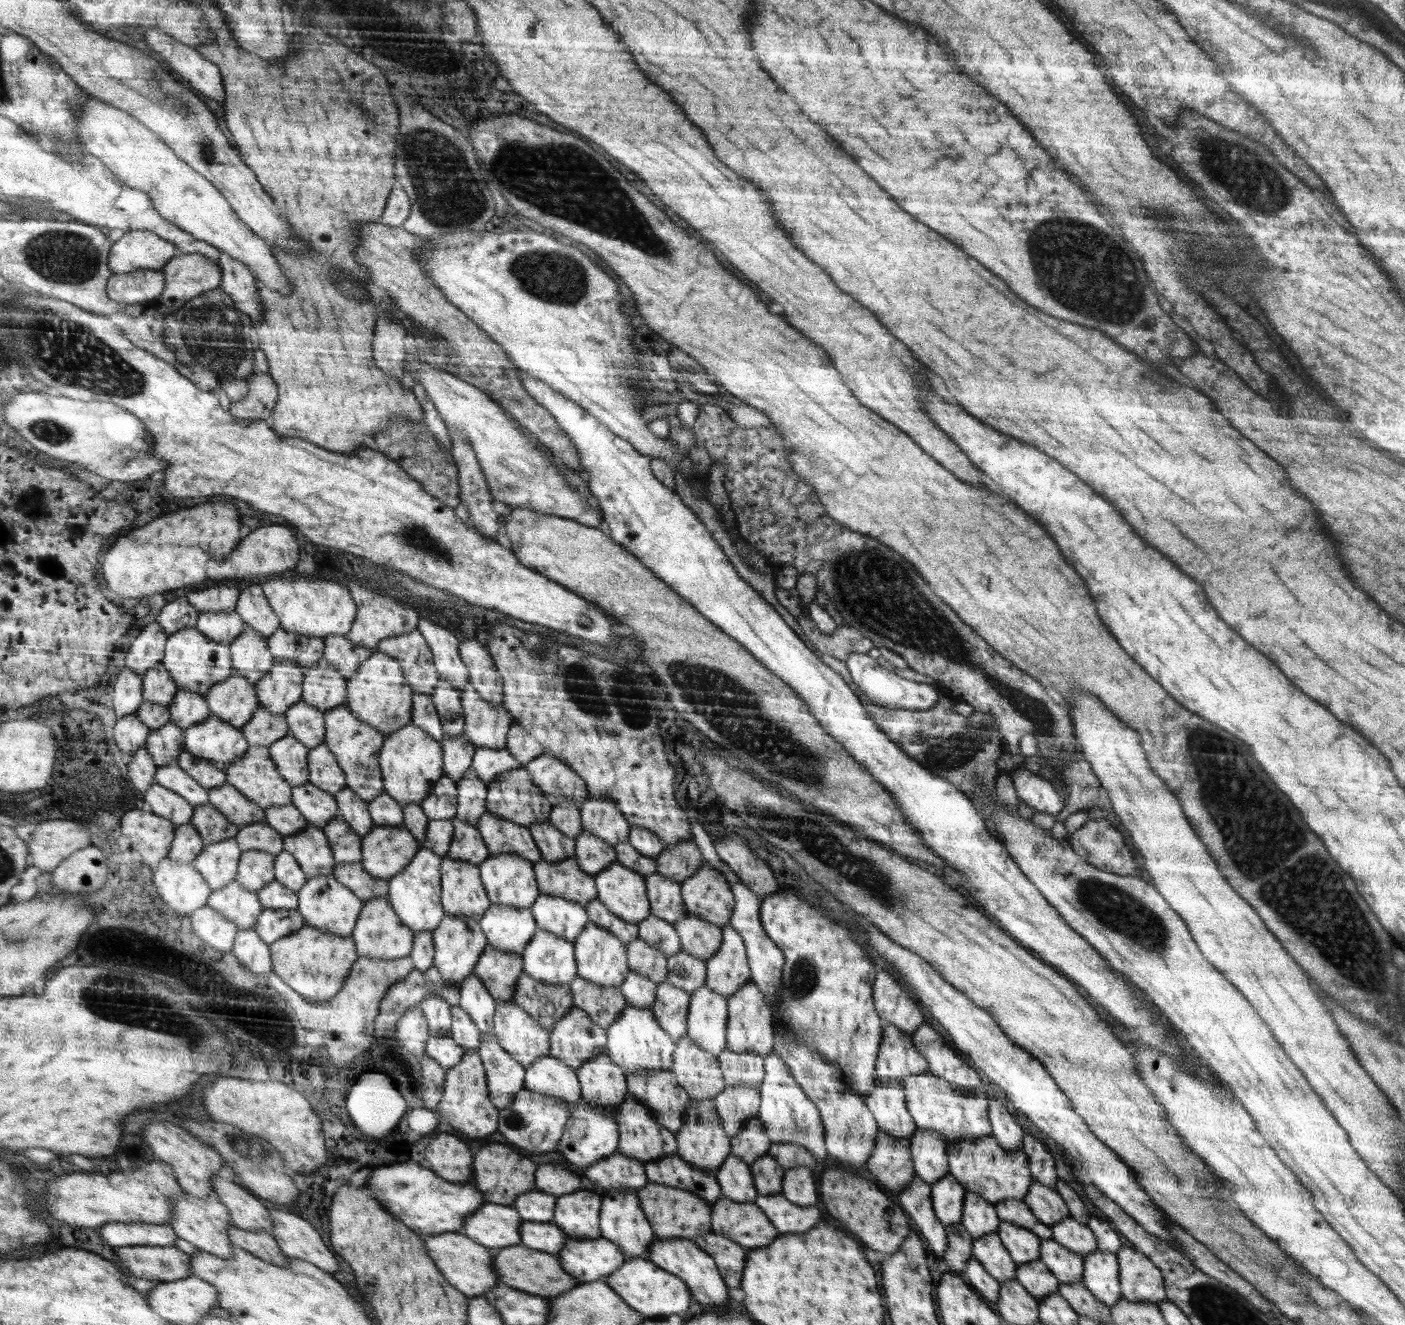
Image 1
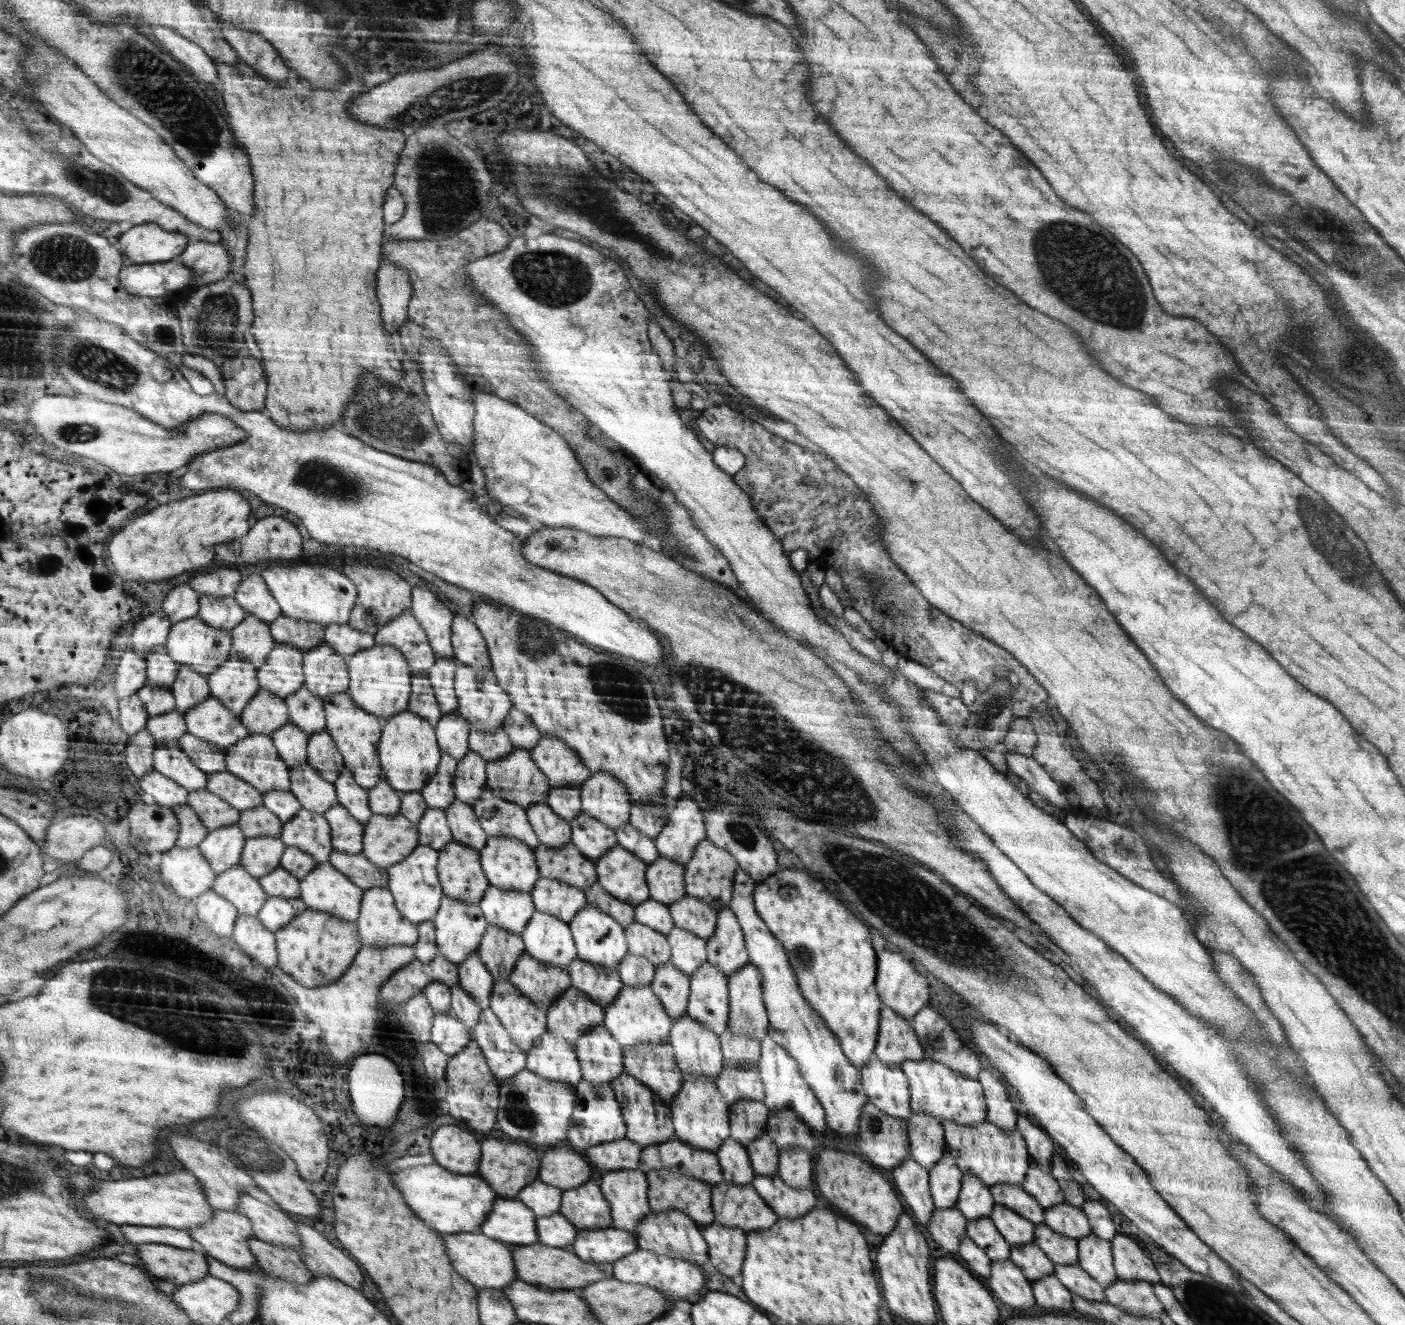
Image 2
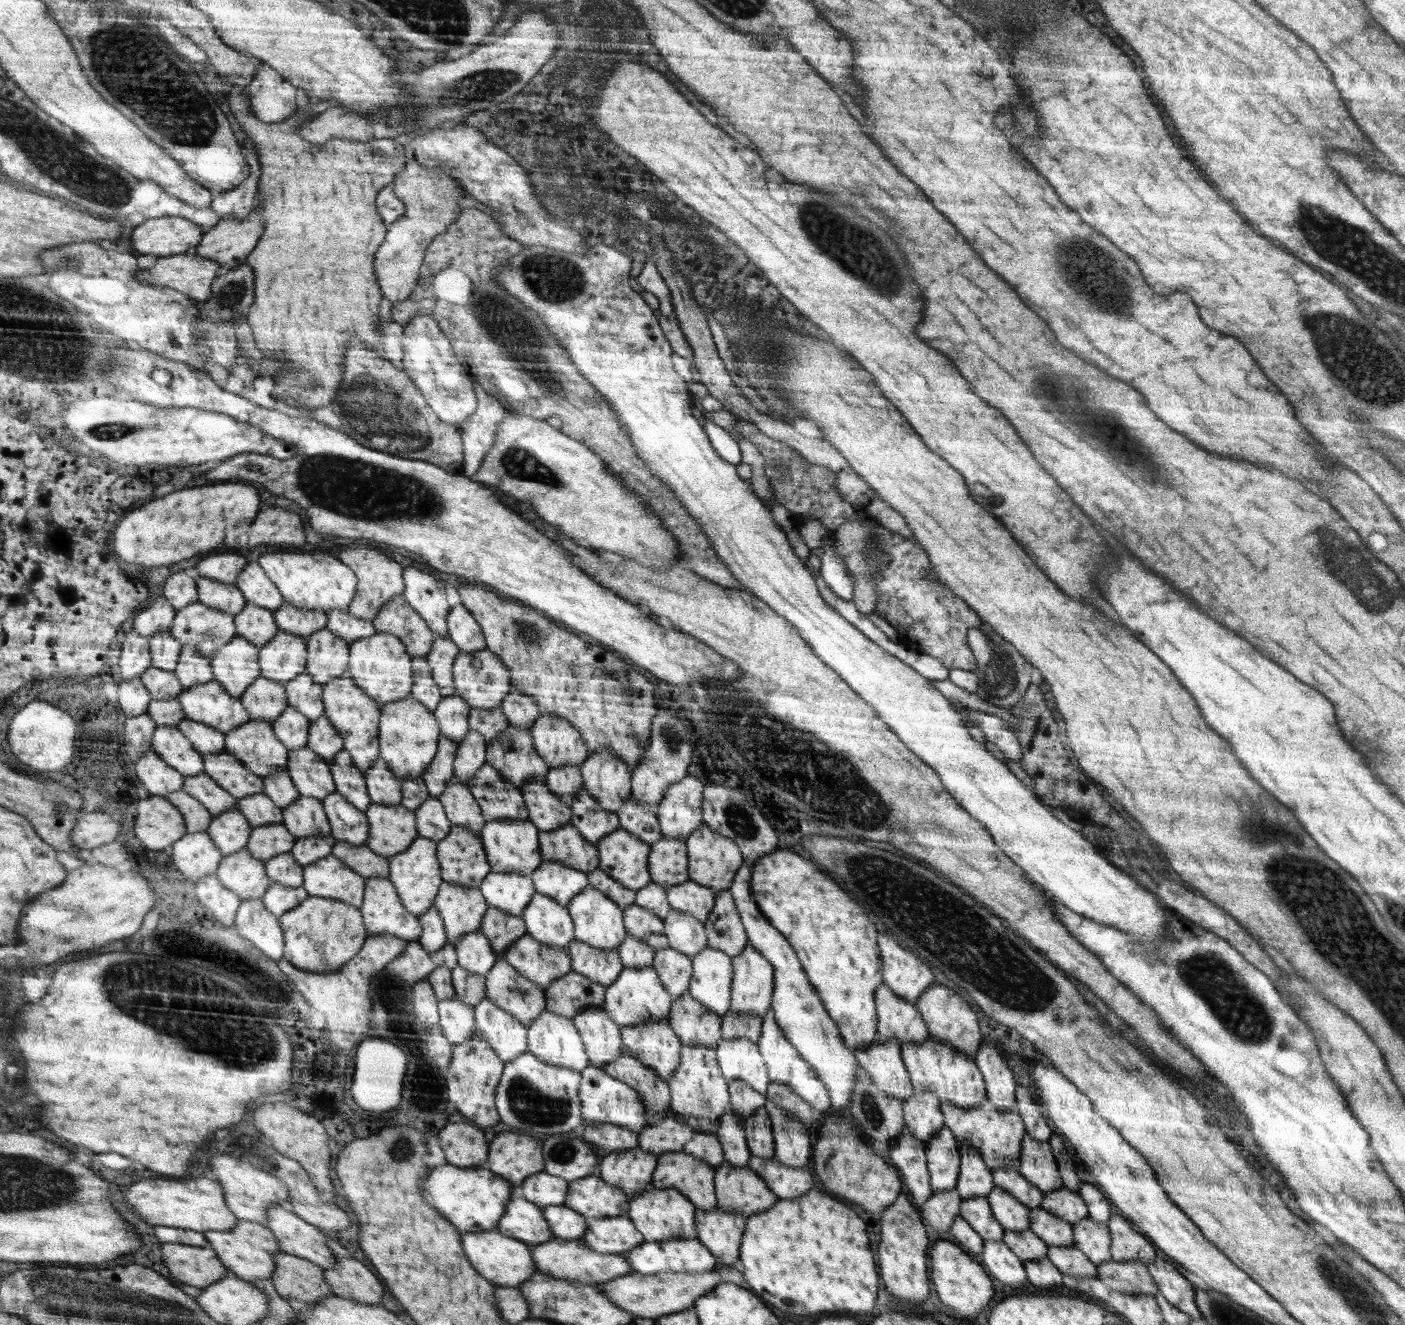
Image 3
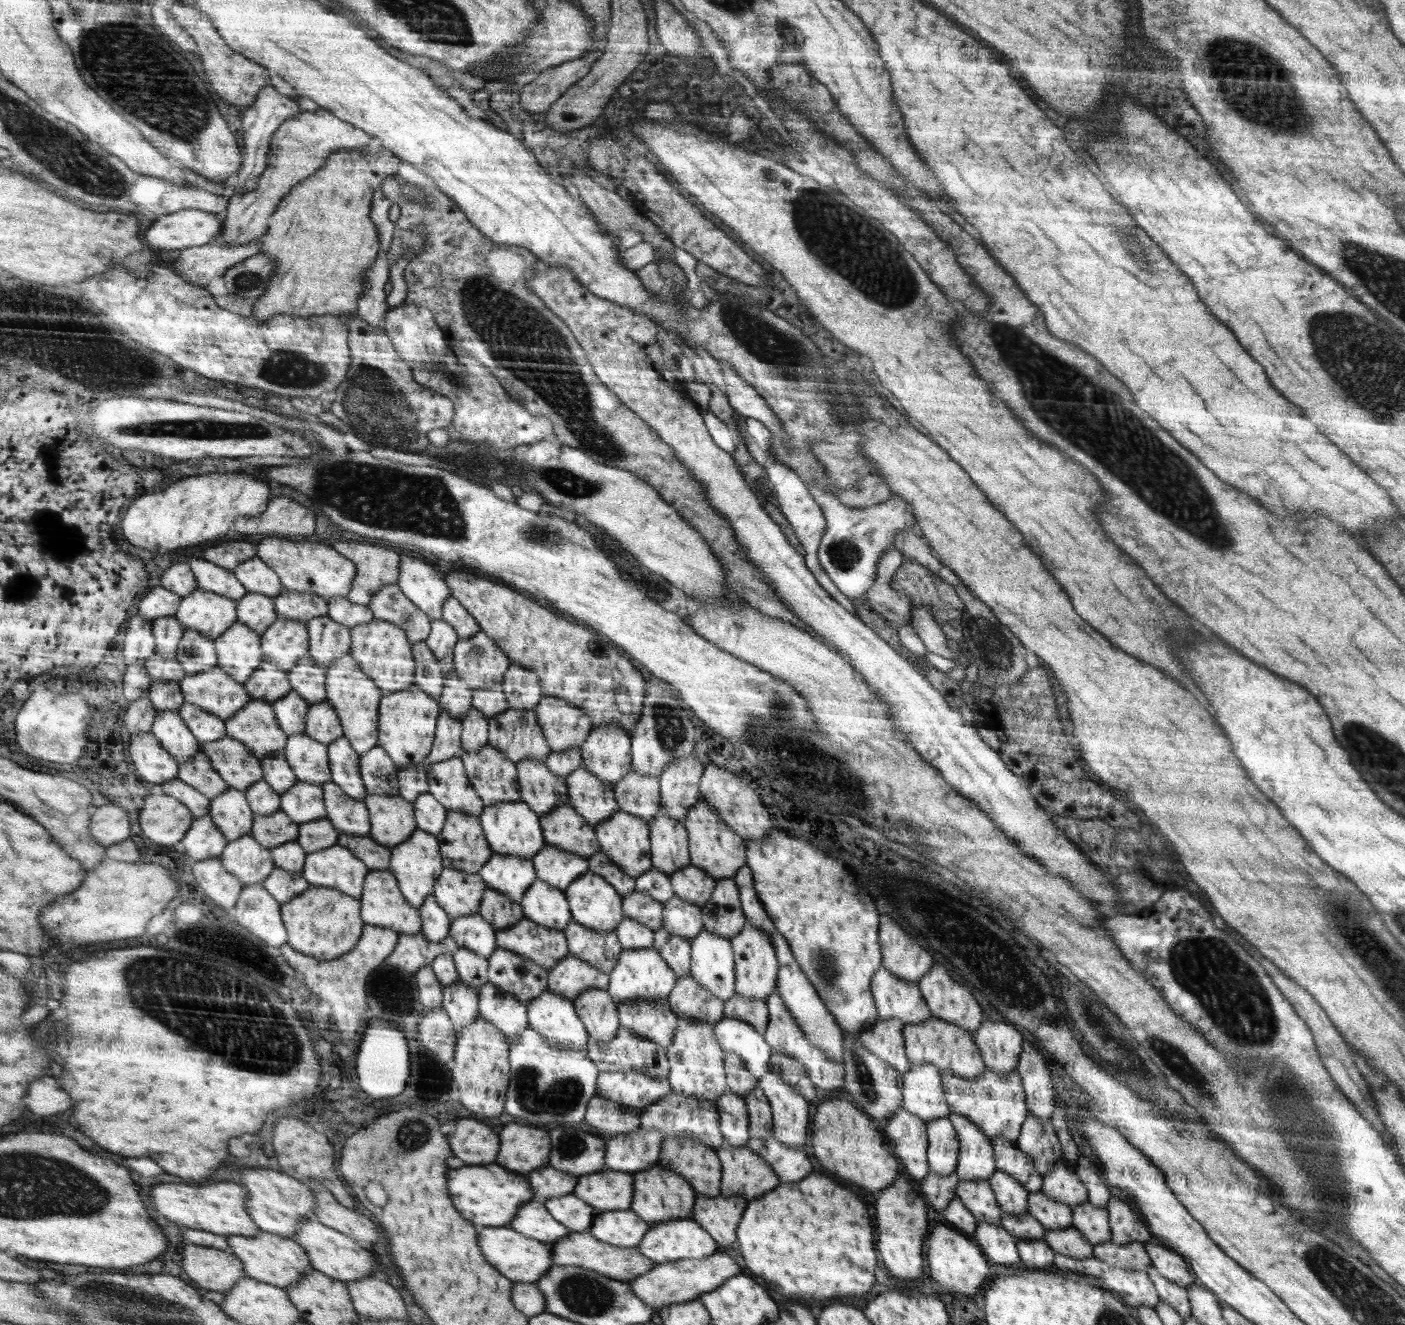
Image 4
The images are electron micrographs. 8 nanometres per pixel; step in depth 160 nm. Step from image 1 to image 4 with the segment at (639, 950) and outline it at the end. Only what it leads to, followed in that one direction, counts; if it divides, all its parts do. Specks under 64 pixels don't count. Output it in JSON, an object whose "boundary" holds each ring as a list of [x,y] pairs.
{"boundary":[[[630,892],[623,898],[623,916],[633,918],[654,932],[663,926],[663,904],[646,894]]]}

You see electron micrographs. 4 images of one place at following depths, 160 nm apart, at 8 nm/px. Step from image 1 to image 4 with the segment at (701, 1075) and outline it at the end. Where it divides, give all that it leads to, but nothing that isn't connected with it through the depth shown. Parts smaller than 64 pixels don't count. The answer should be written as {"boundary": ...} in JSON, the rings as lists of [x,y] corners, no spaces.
{"boundary":[[[691,973],[675,982],[667,999],[671,1009],[680,1019],[702,1021],[714,1028],[725,1016],[726,1002],[706,990]]]}

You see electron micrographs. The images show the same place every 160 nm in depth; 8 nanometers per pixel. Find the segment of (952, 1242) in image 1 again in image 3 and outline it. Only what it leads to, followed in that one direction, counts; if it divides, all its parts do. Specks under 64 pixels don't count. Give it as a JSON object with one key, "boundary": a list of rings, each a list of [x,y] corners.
{"boundary":[[[959,1190],[933,1191],[931,1197],[921,1206],[923,1217],[942,1237],[950,1235],[950,1228],[959,1217],[963,1199]]]}

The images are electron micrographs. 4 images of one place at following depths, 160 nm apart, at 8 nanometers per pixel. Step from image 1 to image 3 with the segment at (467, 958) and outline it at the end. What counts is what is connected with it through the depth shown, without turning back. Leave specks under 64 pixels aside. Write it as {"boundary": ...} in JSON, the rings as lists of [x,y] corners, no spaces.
{"boundary":[[[443,882],[434,905],[442,917],[450,944],[463,934],[480,929],[485,912],[490,908],[479,889],[448,882]]]}

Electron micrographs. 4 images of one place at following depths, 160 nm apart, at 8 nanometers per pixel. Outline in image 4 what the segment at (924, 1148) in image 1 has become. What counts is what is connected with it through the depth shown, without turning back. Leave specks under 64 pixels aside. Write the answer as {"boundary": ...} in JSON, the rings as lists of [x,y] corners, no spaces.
{"boundary":[[[932,1063],[911,1065],[903,1074],[903,1107],[924,1122],[948,1116],[950,1106],[944,1098],[937,1066]]]}

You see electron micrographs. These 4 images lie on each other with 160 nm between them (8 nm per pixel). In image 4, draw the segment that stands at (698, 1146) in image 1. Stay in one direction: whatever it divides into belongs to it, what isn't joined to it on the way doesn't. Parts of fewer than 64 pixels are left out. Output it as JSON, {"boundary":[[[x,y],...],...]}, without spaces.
{"boundary":[[[679,1018],[672,1044],[667,1046],[666,1051],[670,1063],[667,1079],[673,1092],[684,1095],[684,1098],[696,1098],[715,1104],[719,1096],[728,1090],[726,1056],[708,1023]]]}

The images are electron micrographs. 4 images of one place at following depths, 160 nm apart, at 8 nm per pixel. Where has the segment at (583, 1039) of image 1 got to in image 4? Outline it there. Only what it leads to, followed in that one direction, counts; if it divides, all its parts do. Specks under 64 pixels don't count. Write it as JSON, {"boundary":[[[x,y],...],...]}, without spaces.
{"boundary":[[[569,953],[563,961],[552,968],[548,984],[553,993],[574,1002],[583,990],[596,987],[607,990],[610,976]]]}

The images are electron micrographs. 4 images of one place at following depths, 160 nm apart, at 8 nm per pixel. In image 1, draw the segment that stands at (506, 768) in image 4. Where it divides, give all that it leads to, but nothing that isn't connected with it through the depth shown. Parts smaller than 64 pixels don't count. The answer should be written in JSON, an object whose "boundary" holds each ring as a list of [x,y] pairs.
{"boundary":[[[486,810],[478,820],[477,830],[486,843],[490,856],[496,854],[516,854],[526,858],[533,865],[540,862],[542,852],[536,846],[531,830],[518,826],[518,823],[500,818]]]}

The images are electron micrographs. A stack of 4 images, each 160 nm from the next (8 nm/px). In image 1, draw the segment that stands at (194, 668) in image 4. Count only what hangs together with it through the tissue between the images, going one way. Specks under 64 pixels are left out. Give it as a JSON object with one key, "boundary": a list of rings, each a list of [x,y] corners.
{"boundary":[[[180,689],[169,707],[172,721],[177,722],[185,731],[192,728],[192,725],[208,720],[213,713],[206,695],[188,689]]]}

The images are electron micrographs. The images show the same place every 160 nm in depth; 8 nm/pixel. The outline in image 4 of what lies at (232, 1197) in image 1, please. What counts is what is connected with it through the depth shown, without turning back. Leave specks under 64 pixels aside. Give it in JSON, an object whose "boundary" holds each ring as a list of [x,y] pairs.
{"boundary":[[[315,1218],[301,1220],[299,1222],[299,1232],[292,1239],[307,1252],[315,1270],[331,1275],[332,1278],[340,1281],[360,1280],[372,1274],[374,1268],[376,1268],[376,1258],[368,1250],[364,1250],[362,1246],[356,1246],[355,1239],[334,1227],[326,1226]]]}

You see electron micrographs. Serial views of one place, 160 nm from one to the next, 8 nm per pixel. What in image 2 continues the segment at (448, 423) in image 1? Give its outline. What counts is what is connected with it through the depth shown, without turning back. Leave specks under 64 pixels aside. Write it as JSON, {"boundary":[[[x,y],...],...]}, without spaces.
{"boundary":[[[473,390],[472,402],[475,430],[472,451],[486,479],[488,501],[500,501],[502,505],[508,505],[526,517],[539,520],[545,526],[575,528],[592,536],[612,536],[637,543],[649,543],[647,534],[626,510],[614,502],[604,490],[588,480],[588,475],[575,452],[558,431],[535,416],[527,414],[514,403],[504,401],[494,394]]]}

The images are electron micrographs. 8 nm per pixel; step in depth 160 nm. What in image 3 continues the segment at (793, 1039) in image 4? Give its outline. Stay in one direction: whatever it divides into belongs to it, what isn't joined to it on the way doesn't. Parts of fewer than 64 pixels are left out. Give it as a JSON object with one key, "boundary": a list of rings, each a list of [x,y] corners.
{"boundary":[[[768,1009],[762,1019],[761,1035],[757,1045],[764,1059],[769,1079],[789,1086],[789,1089],[796,1091],[796,1094],[799,1094],[810,1108],[823,1114],[831,1108],[831,1095],[827,1086],[820,1080],[816,1070],[799,1053],[796,1046],[785,1037],[784,1030],[776,1022],[775,1010]]]}

